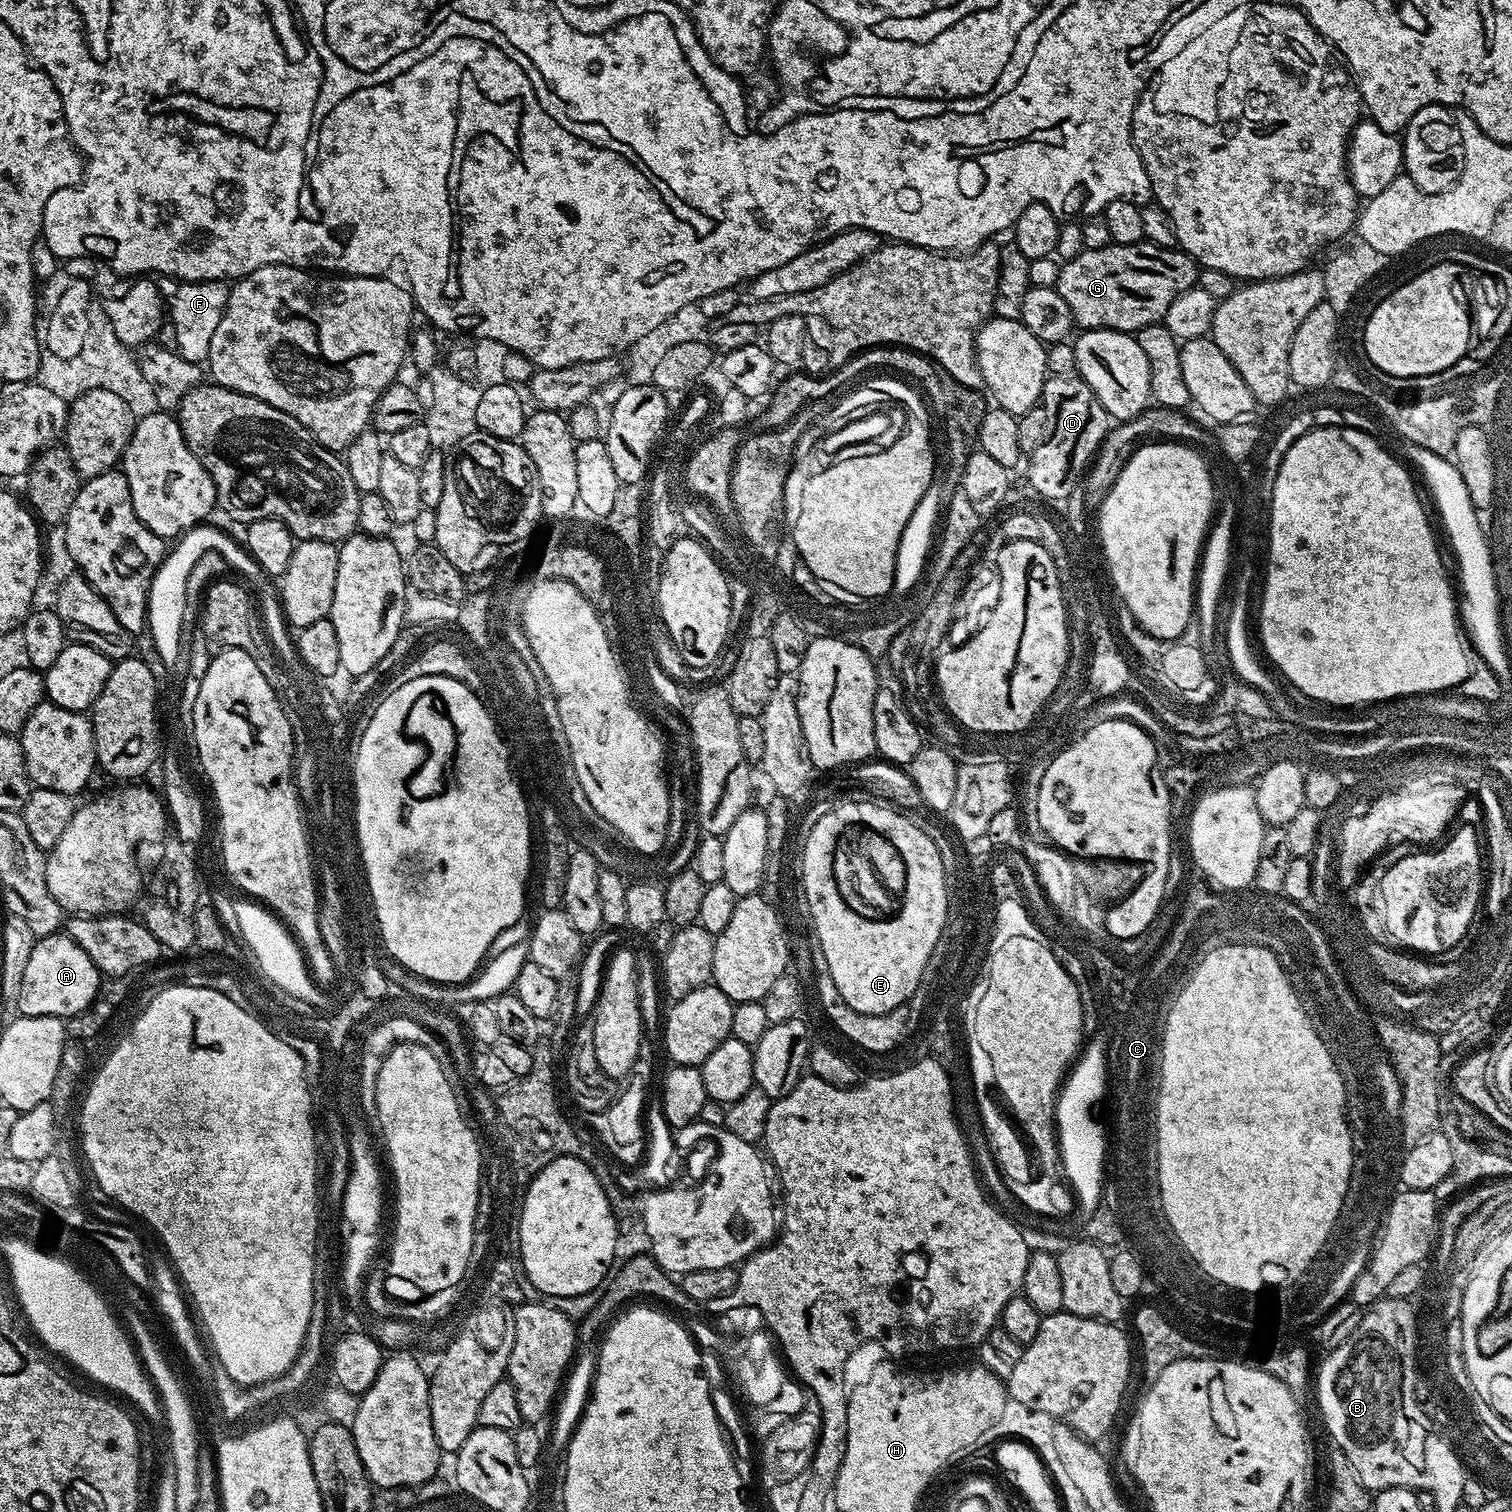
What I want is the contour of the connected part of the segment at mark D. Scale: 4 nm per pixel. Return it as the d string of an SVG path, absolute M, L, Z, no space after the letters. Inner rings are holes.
M1078 374L1049 375L1044 382L1042 406L1046 410L1046 442L1027 457L1028 480L1040 496L1067 501L1077 491L1076 483L1091 456L1105 443L1110 431L1108 411L1098 402L1094 390Z

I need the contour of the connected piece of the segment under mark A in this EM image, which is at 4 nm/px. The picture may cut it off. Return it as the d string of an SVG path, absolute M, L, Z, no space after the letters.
M66 934L41 936L36 941L30 958L26 961L26 974L22 974L22 986L18 1009L21 1016L58 1016L71 1018L85 1012L102 991L101 972L90 960L90 954L78 946Z

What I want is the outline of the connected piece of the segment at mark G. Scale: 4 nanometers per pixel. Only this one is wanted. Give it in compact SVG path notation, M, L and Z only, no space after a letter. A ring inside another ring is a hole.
M1109 244L1107 248L1085 250L1078 258L1063 261L1060 265L1055 290L1062 294L1066 306L1070 306L1073 321L1081 329L1109 328L1115 332L1134 334L1142 326L1161 323L1170 310L1170 302L1187 288L1197 287L1198 265L1187 252L1176 248L1160 248L1156 244Z

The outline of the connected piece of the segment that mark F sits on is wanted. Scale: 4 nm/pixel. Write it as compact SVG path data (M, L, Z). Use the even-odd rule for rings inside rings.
M160 276L158 283L160 293L164 295L167 319L172 322L178 336L175 351L186 358L186 362L200 364L207 361L214 330L218 330L218 322L222 322L226 310L229 285L223 280L177 280L171 276Z

